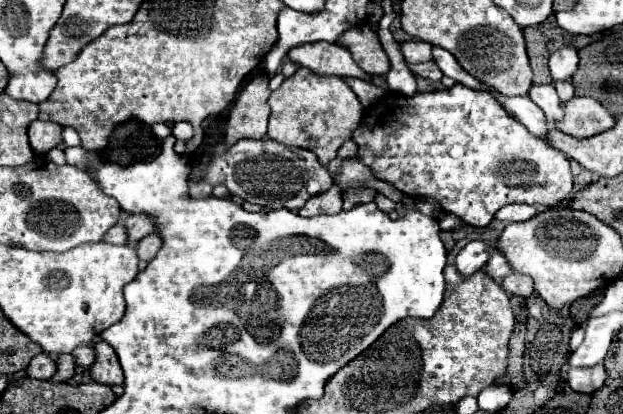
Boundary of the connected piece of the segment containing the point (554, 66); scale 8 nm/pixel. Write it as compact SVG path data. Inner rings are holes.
M561 47L549 57L549 69L553 81L571 81L577 69L577 49L575 47Z

